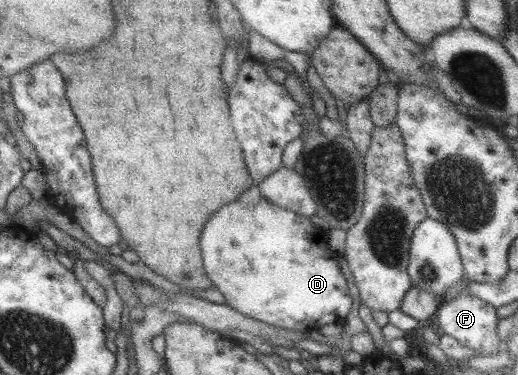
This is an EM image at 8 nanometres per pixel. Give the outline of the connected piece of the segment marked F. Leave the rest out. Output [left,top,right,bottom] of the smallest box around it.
[435,292,499,356]

